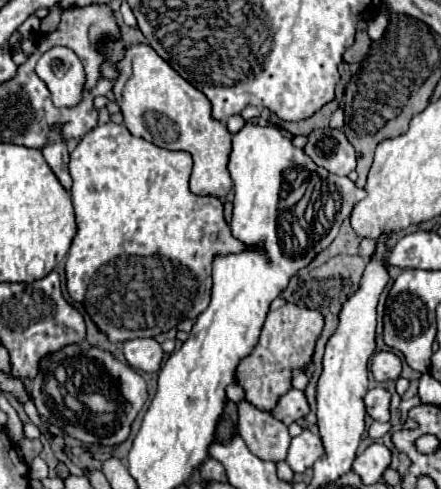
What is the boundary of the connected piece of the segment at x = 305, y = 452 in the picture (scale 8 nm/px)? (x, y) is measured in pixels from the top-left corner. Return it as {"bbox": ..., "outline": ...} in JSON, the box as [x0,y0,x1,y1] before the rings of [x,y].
{"bbox":[286,429,324,473],"outline":[[[304,429],[298,437],[292,439],[286,463],[292,467],[292,471],[304,473],[308,467],[314,465],[314,461],[322,453],[324,453],[324,447],[322,447],[320,437],[314,435],[314,433],[310,433],[308,429]]]}

